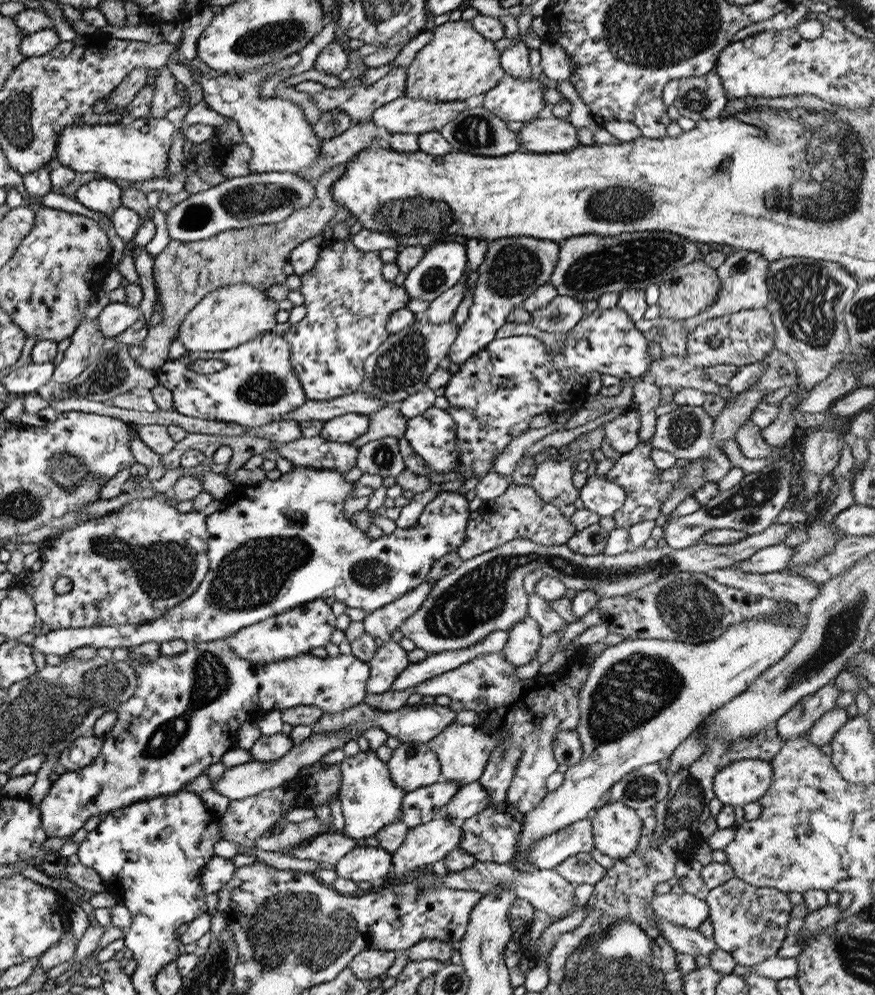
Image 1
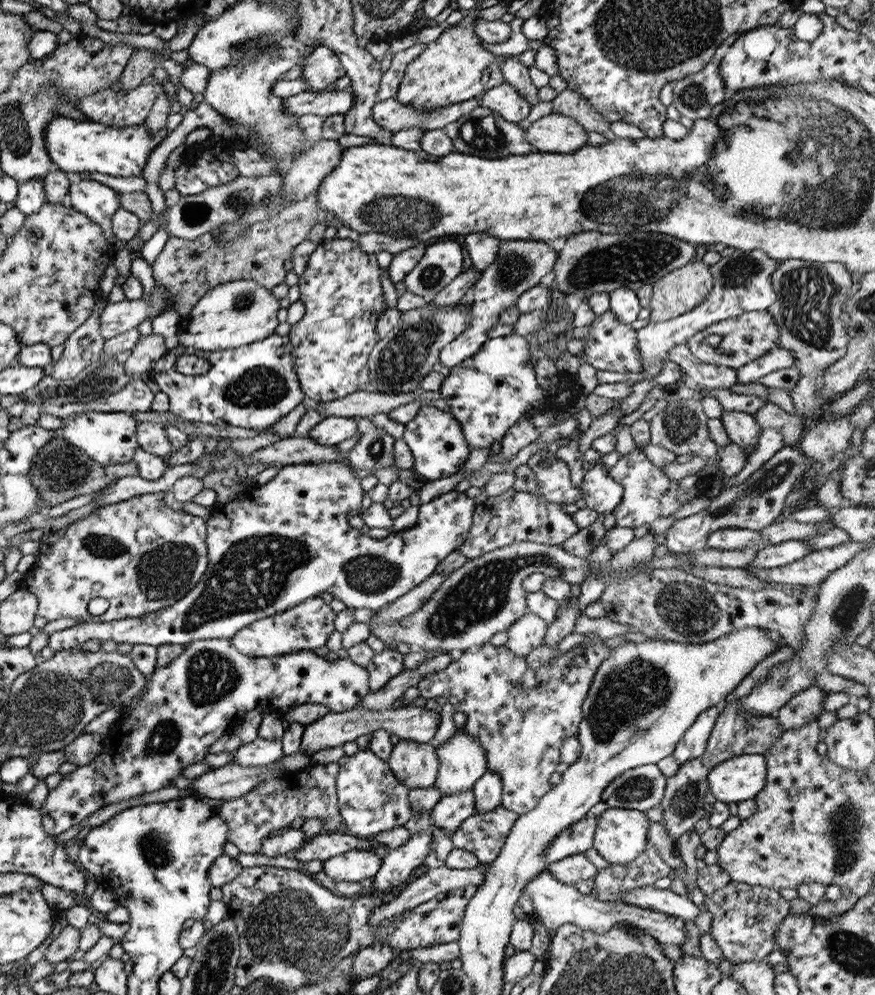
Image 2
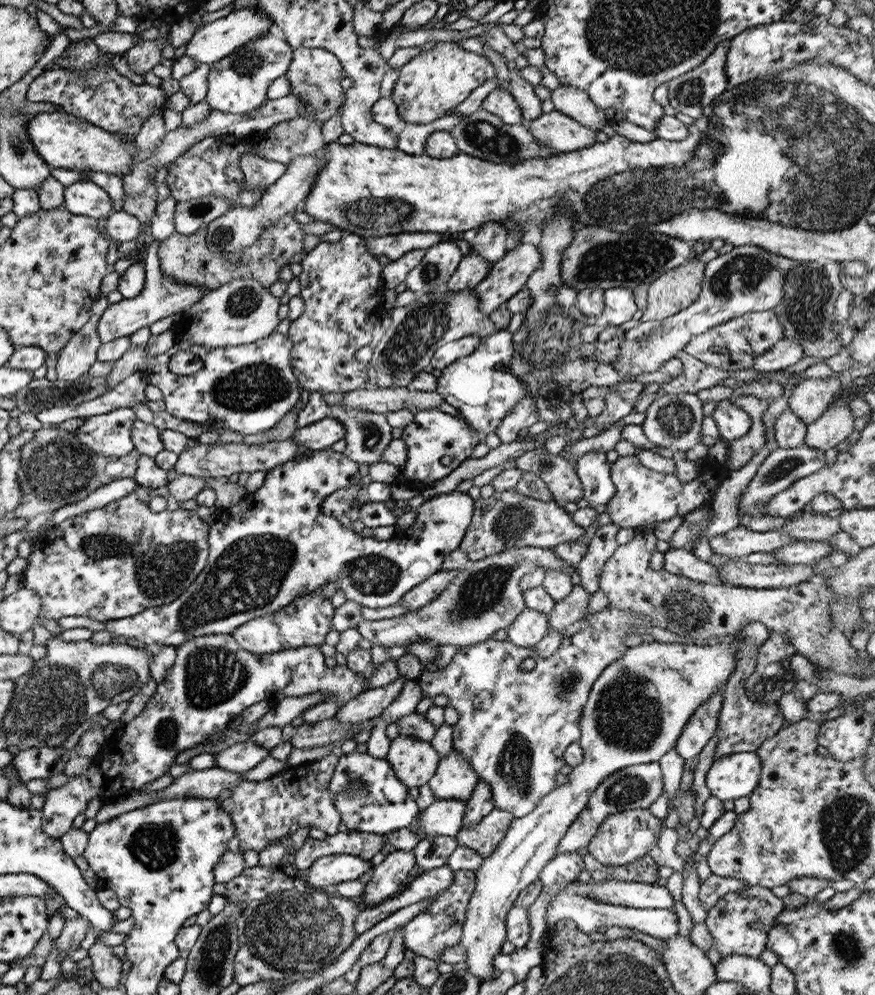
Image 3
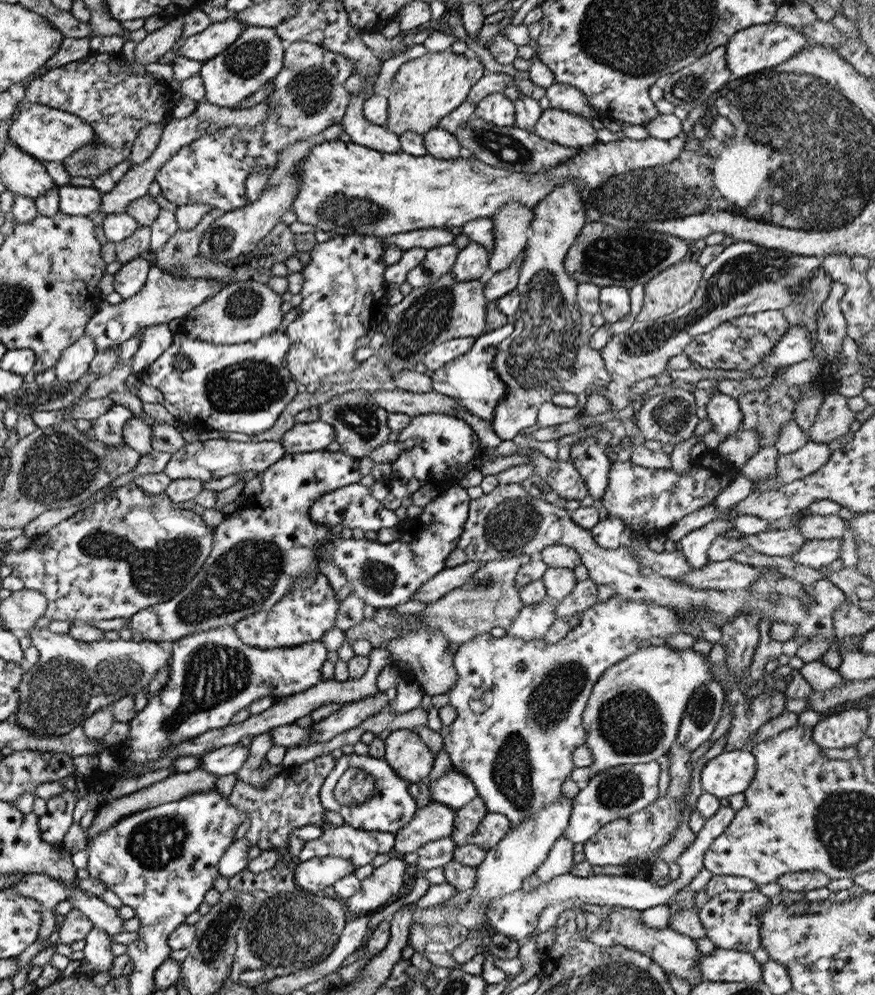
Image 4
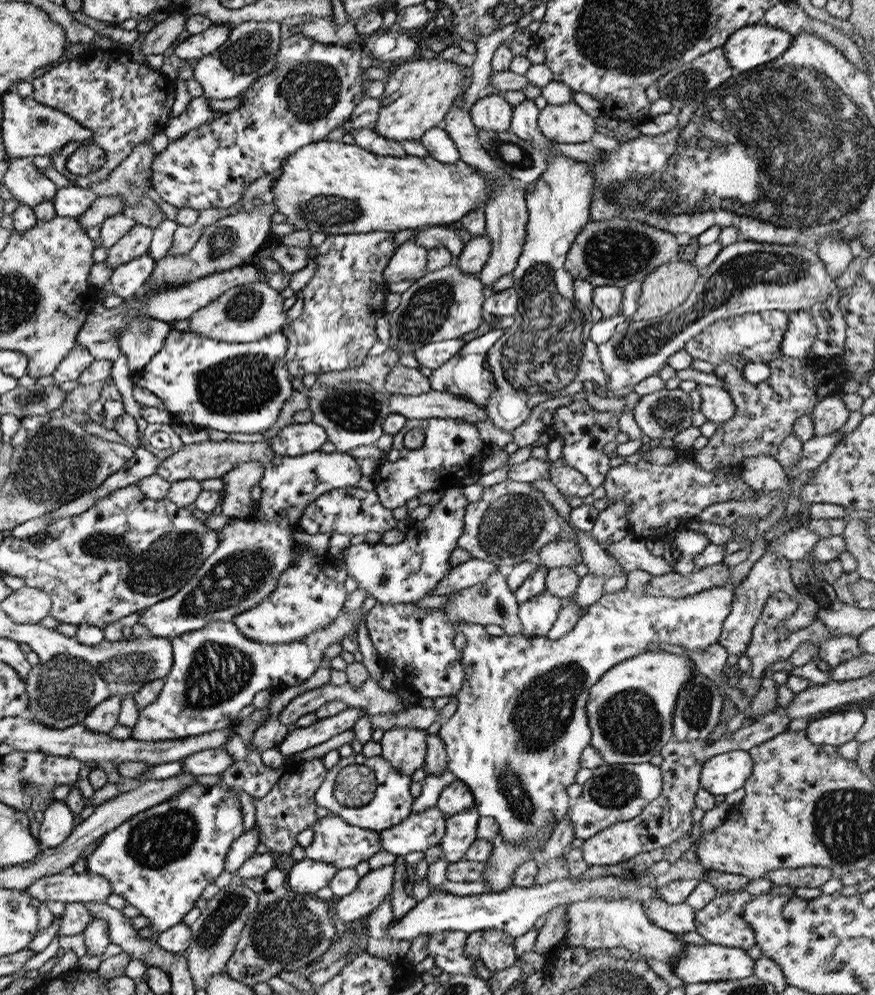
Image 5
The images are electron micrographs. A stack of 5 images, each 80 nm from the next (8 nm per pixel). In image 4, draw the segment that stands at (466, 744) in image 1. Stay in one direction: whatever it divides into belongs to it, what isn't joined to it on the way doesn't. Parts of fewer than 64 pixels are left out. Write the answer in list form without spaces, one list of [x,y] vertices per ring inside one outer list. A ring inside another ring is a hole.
[[[453,768],[447,770],[431,784],[433,802],[444,804],[456,811],[477,794],[474,784],[469,778]]]

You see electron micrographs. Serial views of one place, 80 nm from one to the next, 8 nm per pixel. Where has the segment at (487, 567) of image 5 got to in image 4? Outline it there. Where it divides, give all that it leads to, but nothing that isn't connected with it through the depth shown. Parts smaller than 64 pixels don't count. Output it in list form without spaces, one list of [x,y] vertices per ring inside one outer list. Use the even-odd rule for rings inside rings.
[[[467,561],[454,568],[444,568],[441,572],[424,582],[412,595],[411,600],[429,604],[441,598],[446,592],[459,588],[469,580],[470,575],[481,567],[481,562]]]

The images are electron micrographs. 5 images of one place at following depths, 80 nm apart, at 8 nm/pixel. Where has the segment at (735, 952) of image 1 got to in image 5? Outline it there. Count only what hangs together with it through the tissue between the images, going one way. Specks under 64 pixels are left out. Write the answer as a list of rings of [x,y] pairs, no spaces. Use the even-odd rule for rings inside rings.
[[[744,891],[733,895],[718,893],[703,908],[694,911],[694,930],[705,943],[718,944],[722,947],[742,948],[743,951],[755,945],[751,927],[742,919],[742,906],[753,895]]]

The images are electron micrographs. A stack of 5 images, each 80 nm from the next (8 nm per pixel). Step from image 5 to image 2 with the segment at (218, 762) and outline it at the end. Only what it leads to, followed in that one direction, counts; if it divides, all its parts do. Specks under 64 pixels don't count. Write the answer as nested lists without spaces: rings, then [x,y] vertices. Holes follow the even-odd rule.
[[[257,737],[255,740],[247,744],[239,745],[233,751],[233,763],[239,767],[257,767],[273,764],[280,758],[281,753],[281,738],[273,740],[263,740]]]

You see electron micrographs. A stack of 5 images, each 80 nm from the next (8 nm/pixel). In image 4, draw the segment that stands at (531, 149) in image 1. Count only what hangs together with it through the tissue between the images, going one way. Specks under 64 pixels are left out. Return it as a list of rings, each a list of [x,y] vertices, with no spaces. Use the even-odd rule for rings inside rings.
[[[549,107],[532,128],[537,137],[565,148],[586,148],[596,140],[595,128],[579,113]]]

